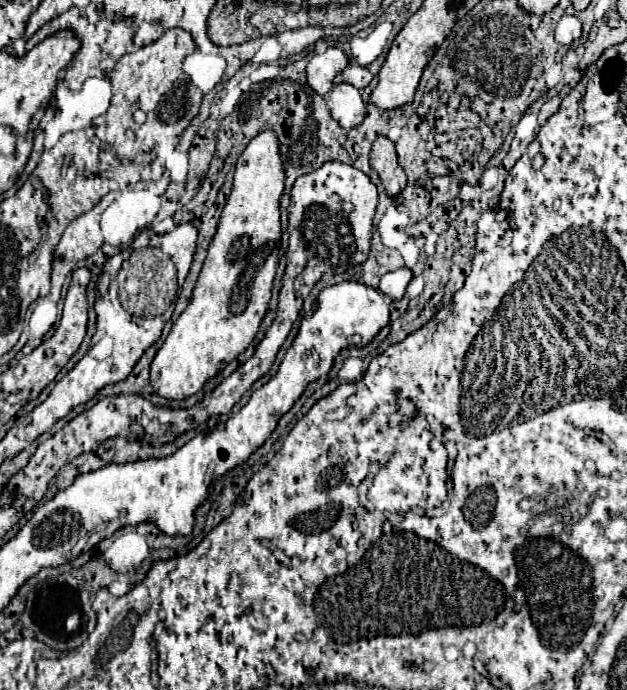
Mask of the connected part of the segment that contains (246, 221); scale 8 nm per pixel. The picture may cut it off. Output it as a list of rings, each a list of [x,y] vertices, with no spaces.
[[[265,130],[237,158],[233,188],[207,248],[193,296],[151,362],[149,382],[159,396],[185,400],[197,394],[209,378],[243,354],[255,338],[269,308],[279,258],[279,198],[283,182],[285,172],[275,134]]]

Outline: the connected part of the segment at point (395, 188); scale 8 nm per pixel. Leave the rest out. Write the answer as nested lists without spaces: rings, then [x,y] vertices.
[[[379,136],[373,146],[371,146],[371,154],[369,154],[369,164],[371,168],[379,174],[381,178],[381,184],[385,188],[385,192],[395,198],[403,188],[405,188],[405,182],[407,182],[407,176],[405,172],[399,168],[397,164],[397,154],[395,154],[395,144],[385,138],[385,136]]]

